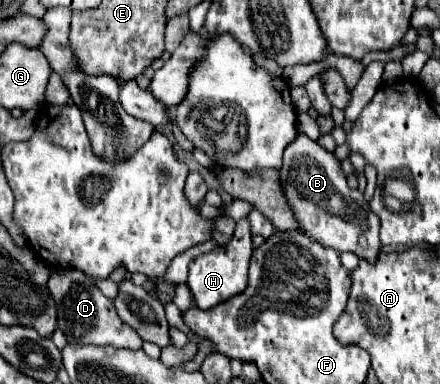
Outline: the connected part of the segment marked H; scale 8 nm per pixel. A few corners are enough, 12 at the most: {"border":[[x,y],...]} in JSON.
{"border":[[251,224],[227,246],[191,260],[187,286],[201,310],[247,284]]}

